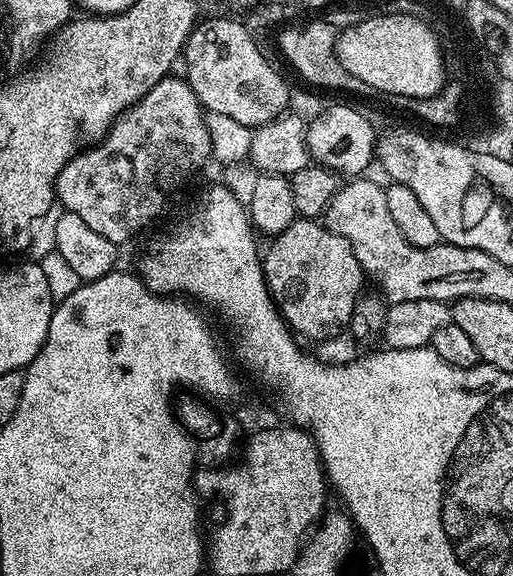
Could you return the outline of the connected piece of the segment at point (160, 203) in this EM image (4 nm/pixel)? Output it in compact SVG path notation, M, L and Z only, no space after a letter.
M168 78L157 82L157 86L153 86L153 90L149 90L149 94L145 94L132 108L120 114L102 140L92 143L90 146L84 147L82 150L76 152L73 159L61 170L61 174L55 183L55 194L58 203L62 204L66 211L77 214L77 218L82 218L90 228L97 230L97 234L102 234L104 238L109 238L109 242L113 242L117 246L123 246L126 240L133 239L146 224L153 223L166 210L167 203L171 200L171 195L186 180L193 179L206 166L207 160L210 161L212 159L210 134L207 129L207 116L205 115L203 104L199 101L197 94L191 89L186 79L175 79Z

